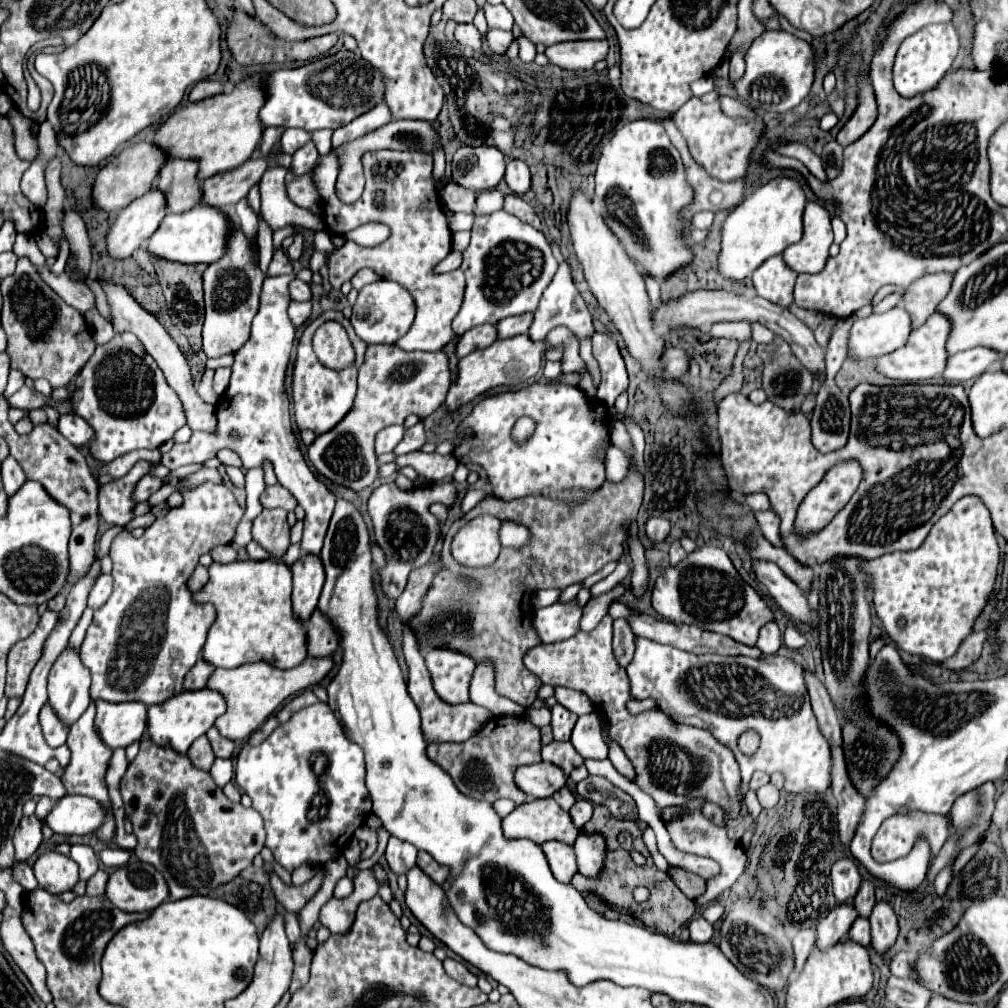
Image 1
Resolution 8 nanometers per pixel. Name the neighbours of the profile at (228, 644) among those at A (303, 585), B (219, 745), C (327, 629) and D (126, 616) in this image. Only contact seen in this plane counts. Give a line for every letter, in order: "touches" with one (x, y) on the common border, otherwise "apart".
A: touches (291, 598)
B: apart
C: touches (304, 639)
D: touches (211, 622)

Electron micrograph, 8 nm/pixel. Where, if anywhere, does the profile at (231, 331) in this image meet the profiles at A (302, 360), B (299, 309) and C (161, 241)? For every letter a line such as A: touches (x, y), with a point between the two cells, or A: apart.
A: apart
B: apart
C: touches (224, 242)

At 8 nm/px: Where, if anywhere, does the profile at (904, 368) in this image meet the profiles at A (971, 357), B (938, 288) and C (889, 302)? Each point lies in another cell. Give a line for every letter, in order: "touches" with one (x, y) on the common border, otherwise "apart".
A: touches (945, 364)
B: touches (923, 322)
C: apart

